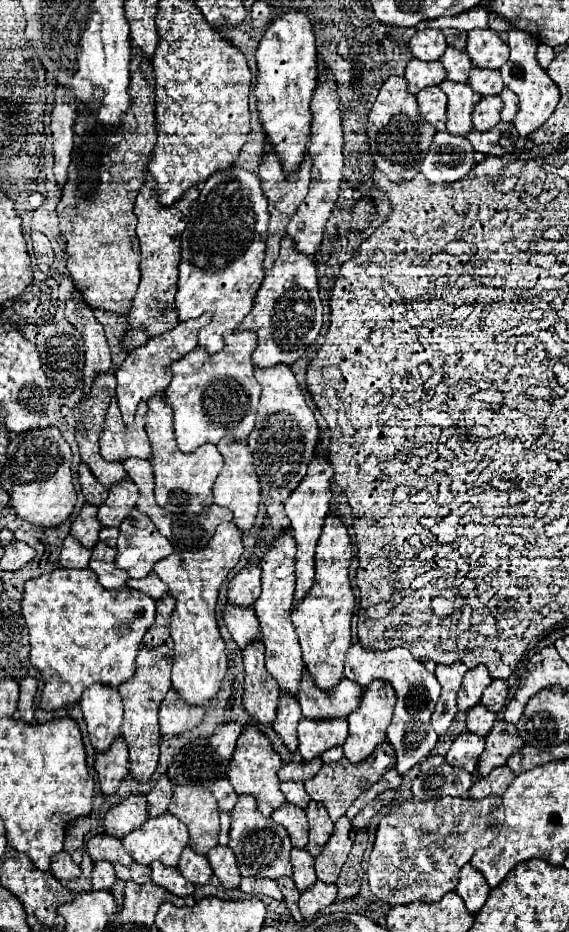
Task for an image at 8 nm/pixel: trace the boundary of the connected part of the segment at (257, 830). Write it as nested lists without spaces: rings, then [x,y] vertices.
[[[238,796],[238,802],[232,810],[228,846],[236,854],[242,876],[254,876],[254,878],[260,876],[260,878],[270,878],[270,880],[278,880],[280,876],[292,876],[292,864],[290,864],[292,844],[290,844],[288,832],[284,826],[276,824],[272,818],[262,816],[252,796]]]

